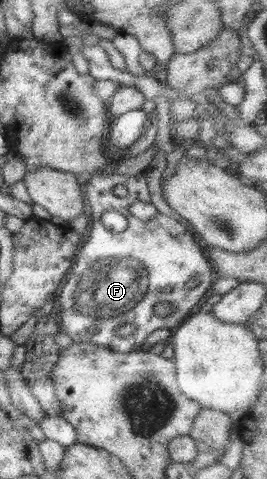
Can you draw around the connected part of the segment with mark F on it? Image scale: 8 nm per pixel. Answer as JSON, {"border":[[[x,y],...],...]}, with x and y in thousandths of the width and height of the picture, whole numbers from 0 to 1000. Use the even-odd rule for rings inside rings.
{"border":[[[360,359],[311,401],[345,436],[341,486],[285,524],[277,555],[247,574],[247,593],[236,591],[210,614],[187,660],[225,664],[228,693],[262,701],[277,716],[337,714],[431,735],[487,737],[528,729],[577,689],[667,685],[757,618],[764,622],[764,614],[787,608],[809,587],[805,564],[772,537],[768,516],[697,472],[625,453],[524,459],[483,441],[487,428],[513,418],[562,420],[536,363],[502,370]],[[442,384],[472,388],[472,409],[427,407],[419,392]],[[401,438],[442,438],[476,455],[479,474],[461,484],[416,486],[386,474],[375,451]],[[708,585],[742,587],[730,601],[697,599]],[[607,630],[637,633],[663,649],[629,664],[584,658],[577,641]],[[472,672],[494,672],[506,691],[453,706],[434,689]]]}

